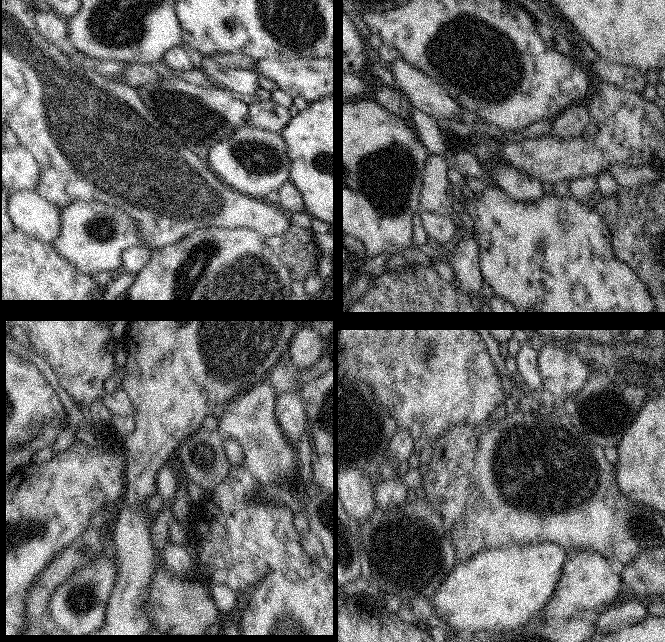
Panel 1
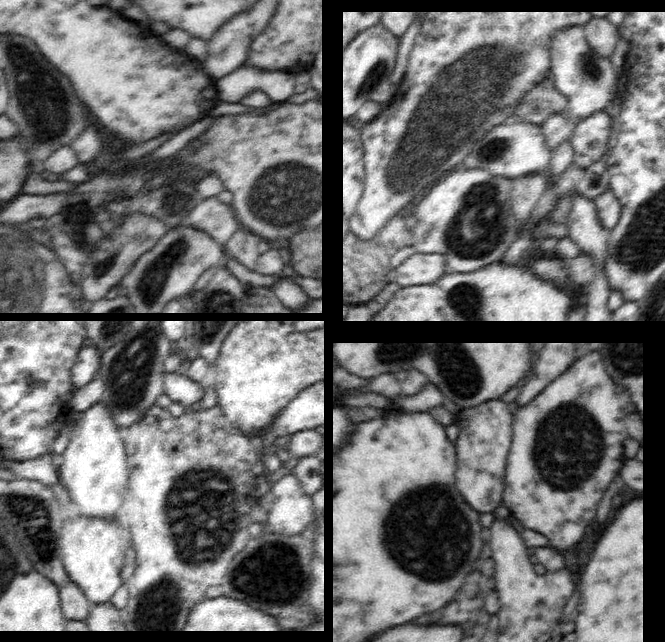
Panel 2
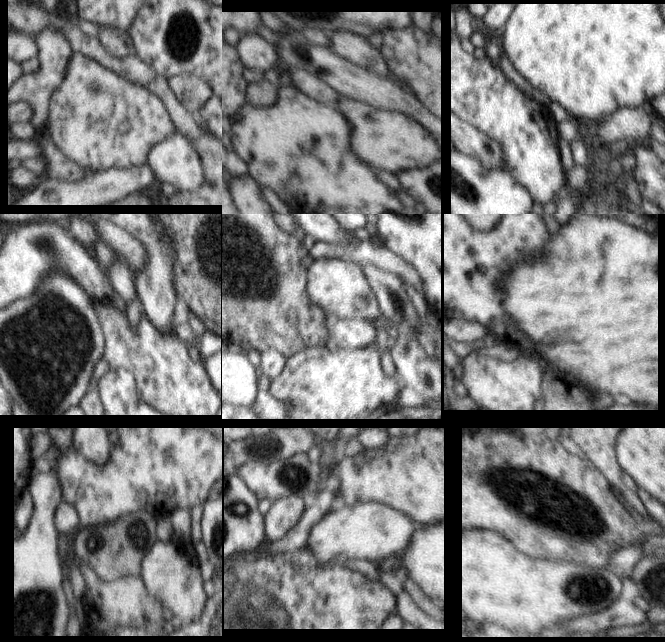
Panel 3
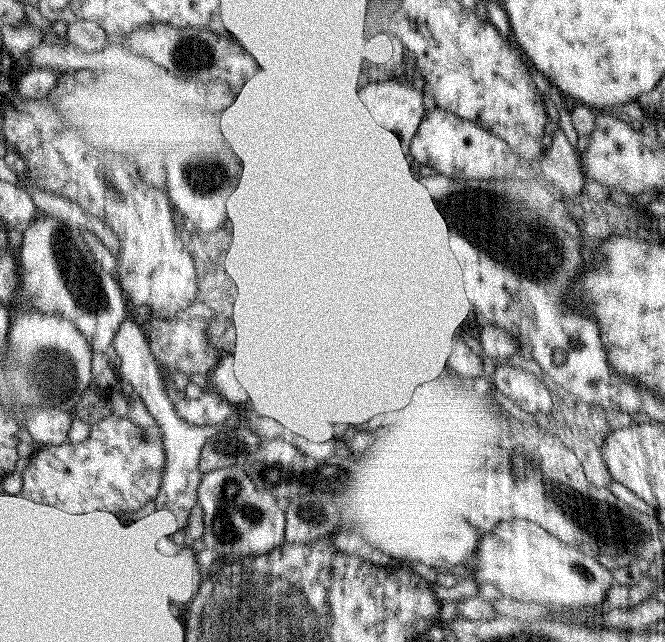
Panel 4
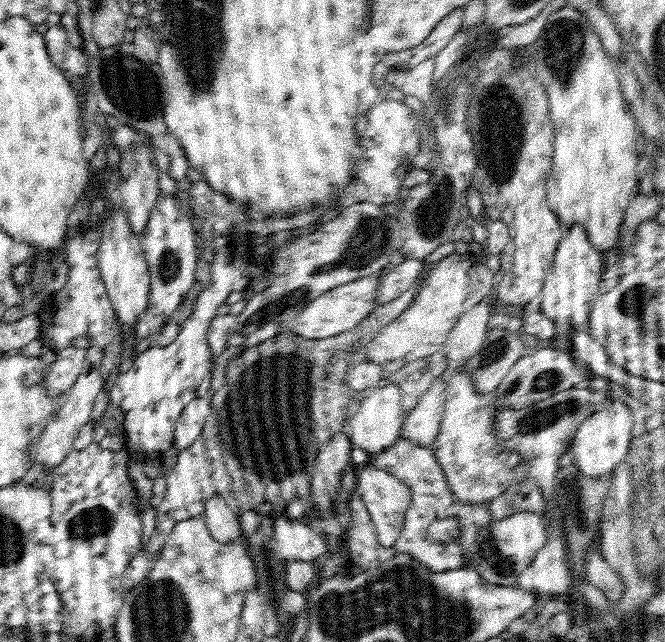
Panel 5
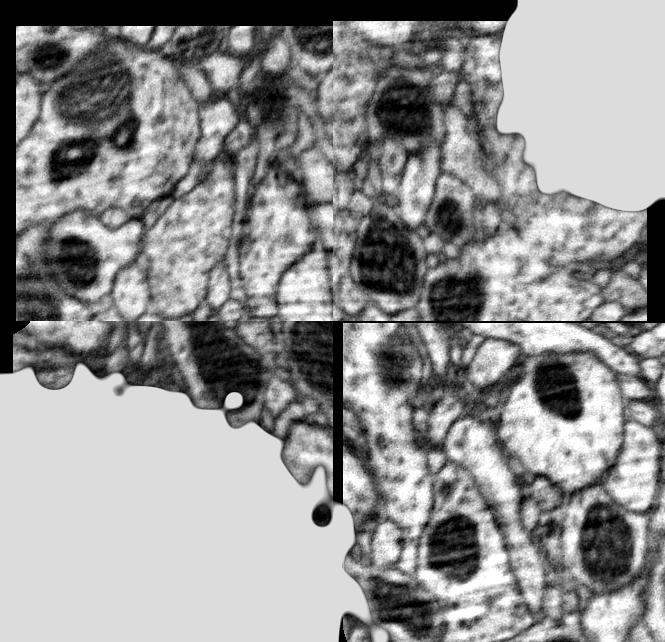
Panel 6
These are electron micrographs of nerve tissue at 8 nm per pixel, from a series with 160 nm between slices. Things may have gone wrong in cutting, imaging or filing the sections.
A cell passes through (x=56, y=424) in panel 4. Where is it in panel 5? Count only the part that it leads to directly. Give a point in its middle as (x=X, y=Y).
(x=501, y=549)

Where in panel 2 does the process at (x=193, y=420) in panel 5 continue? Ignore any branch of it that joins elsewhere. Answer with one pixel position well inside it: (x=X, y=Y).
(x=420, y=269)

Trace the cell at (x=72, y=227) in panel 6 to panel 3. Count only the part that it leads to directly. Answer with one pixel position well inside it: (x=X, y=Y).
(x=30, y=252)

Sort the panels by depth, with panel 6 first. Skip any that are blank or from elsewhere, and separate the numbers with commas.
6, 1, 2, 4, 3, 5

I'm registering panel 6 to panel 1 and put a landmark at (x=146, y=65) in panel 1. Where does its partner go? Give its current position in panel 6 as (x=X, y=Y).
(x=598, y=613)

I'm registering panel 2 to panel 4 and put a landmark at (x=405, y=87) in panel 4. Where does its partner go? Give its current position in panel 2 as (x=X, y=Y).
(x=532, y=377)

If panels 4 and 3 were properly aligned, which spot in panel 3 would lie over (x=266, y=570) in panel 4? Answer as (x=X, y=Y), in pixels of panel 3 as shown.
(x=260, y=572)

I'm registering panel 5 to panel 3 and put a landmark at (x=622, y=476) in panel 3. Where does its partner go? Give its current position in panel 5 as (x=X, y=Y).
(x=436, y=36)

